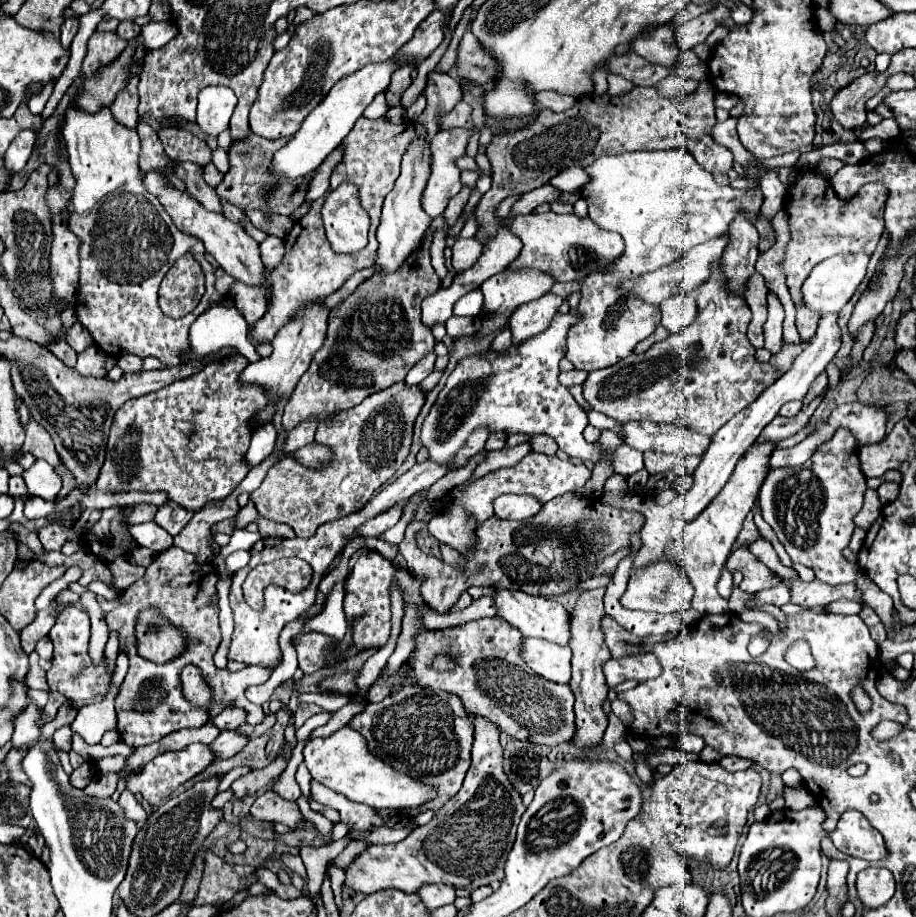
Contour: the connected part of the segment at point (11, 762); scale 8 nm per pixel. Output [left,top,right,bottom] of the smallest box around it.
[3,744,31,786]

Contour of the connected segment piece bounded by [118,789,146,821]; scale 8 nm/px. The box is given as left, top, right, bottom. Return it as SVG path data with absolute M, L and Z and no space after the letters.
M126 789L122 791L118 803L122 805L122 809L124 809L124 813L128 815L128 819L138 819L138 821L144 821L144 819L146 819L144 807L142 807L142 805L136 801L136 797L134 797L132 793L128 793Z

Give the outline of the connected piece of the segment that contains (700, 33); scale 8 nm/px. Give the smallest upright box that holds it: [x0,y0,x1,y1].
[674,3,730,51]

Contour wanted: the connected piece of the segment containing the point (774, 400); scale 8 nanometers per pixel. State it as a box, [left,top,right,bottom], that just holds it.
[684,313,842,521]

